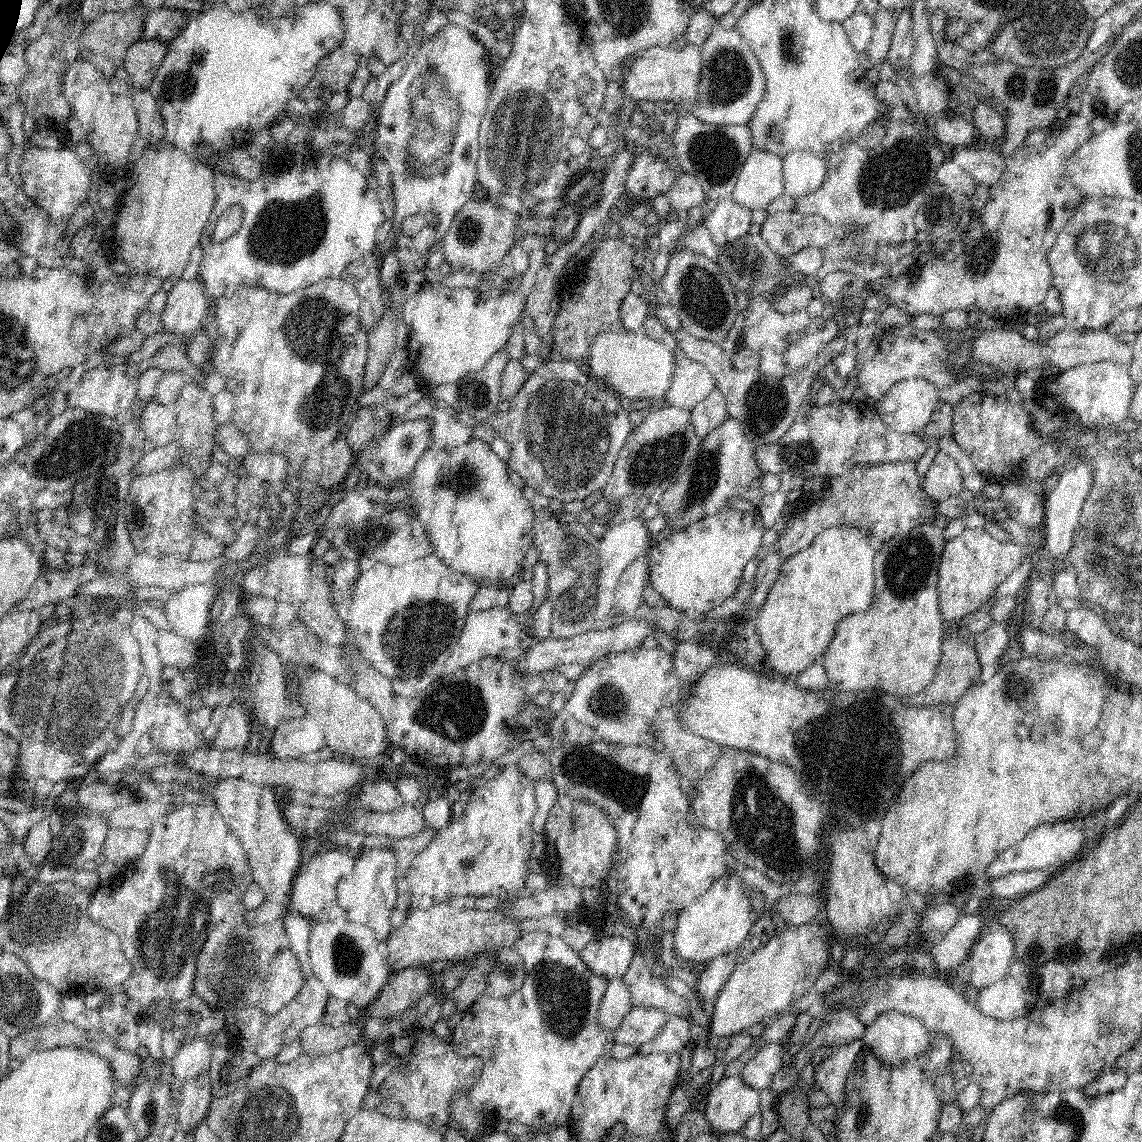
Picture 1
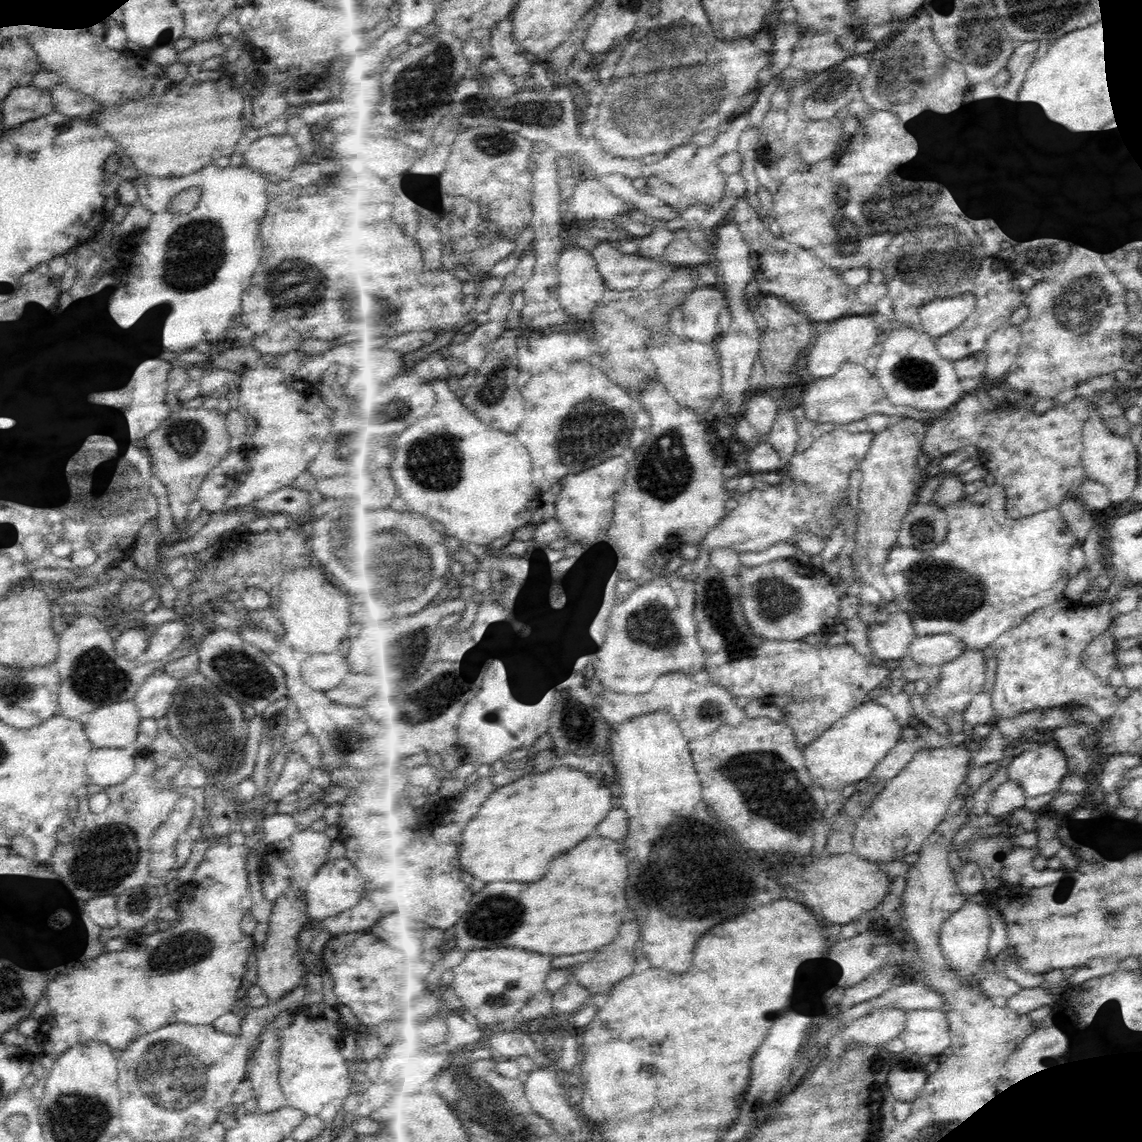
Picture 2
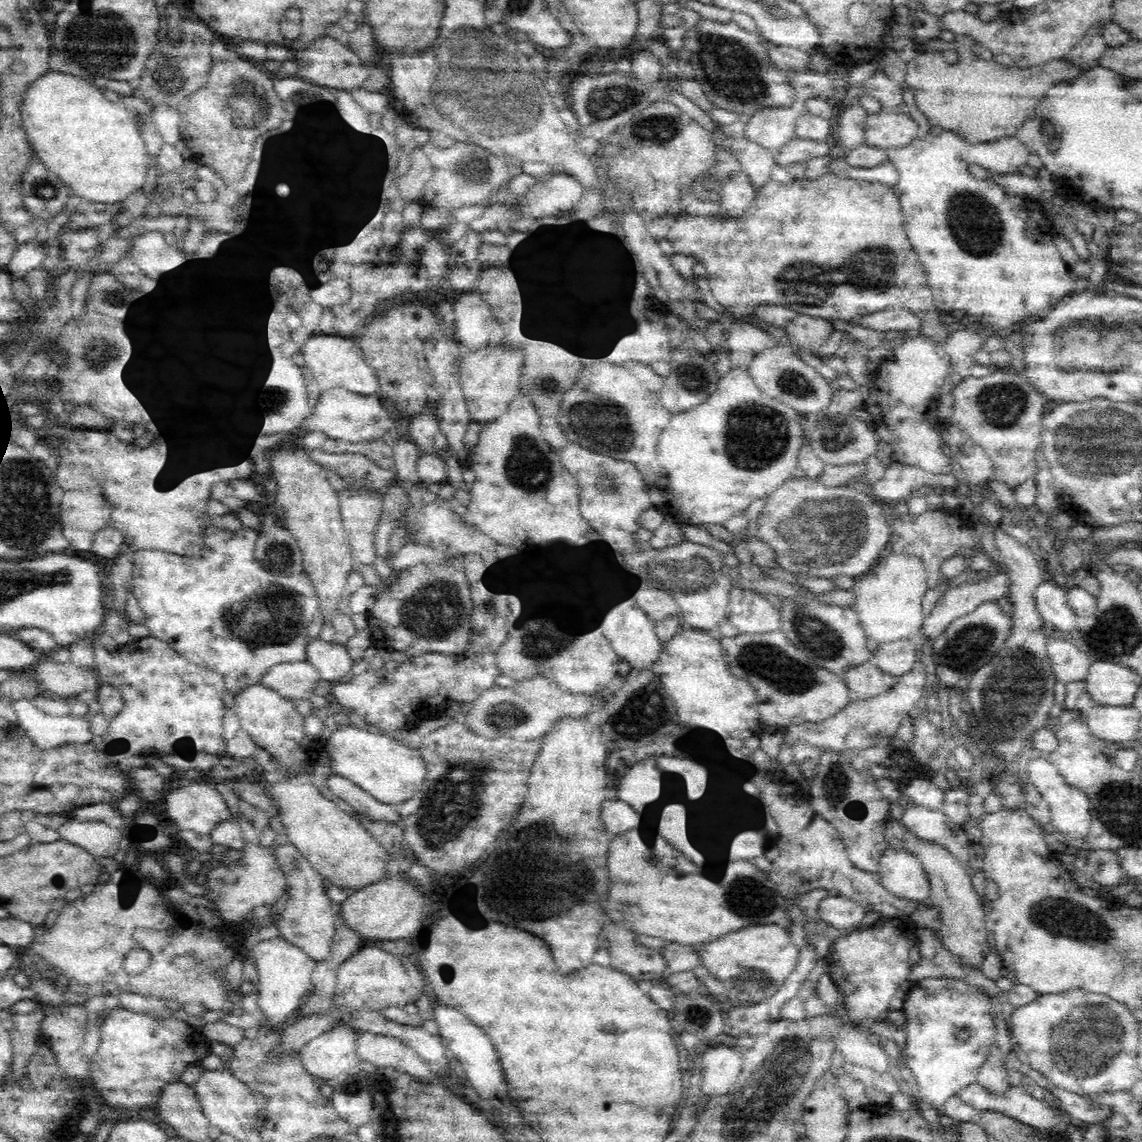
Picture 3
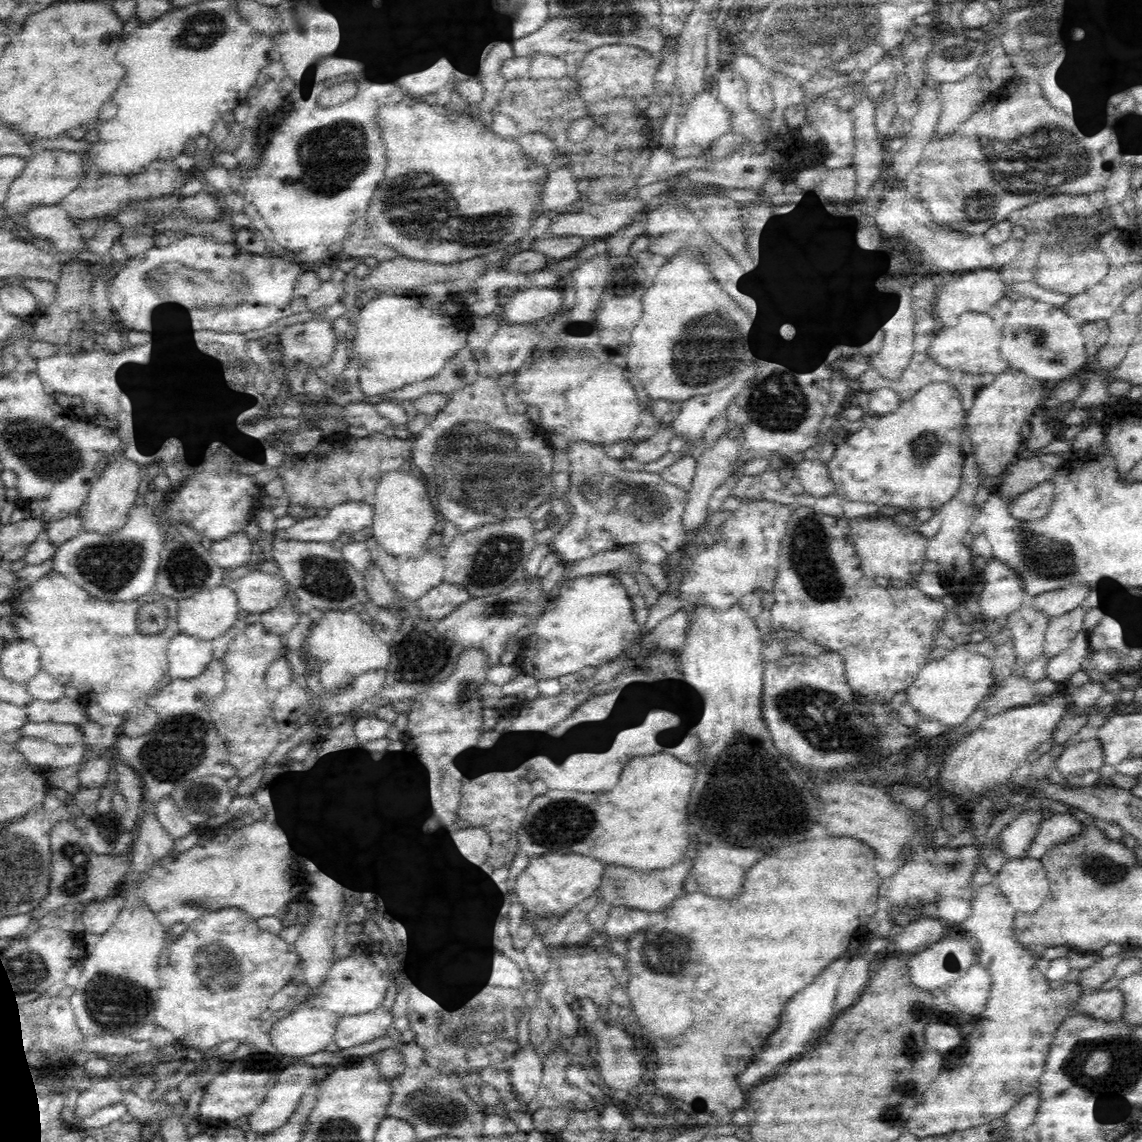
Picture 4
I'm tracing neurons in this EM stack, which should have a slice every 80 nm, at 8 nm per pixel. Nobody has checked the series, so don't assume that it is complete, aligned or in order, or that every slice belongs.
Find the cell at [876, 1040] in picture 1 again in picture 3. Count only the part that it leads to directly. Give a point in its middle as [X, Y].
[285, 972]

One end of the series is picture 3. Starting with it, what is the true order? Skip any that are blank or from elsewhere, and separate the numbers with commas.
3, 2, 1, 4

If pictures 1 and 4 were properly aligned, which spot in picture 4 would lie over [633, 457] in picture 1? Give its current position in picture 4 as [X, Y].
[496, 537]

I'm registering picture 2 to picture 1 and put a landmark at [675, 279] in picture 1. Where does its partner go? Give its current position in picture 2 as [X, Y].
[222, 644]

